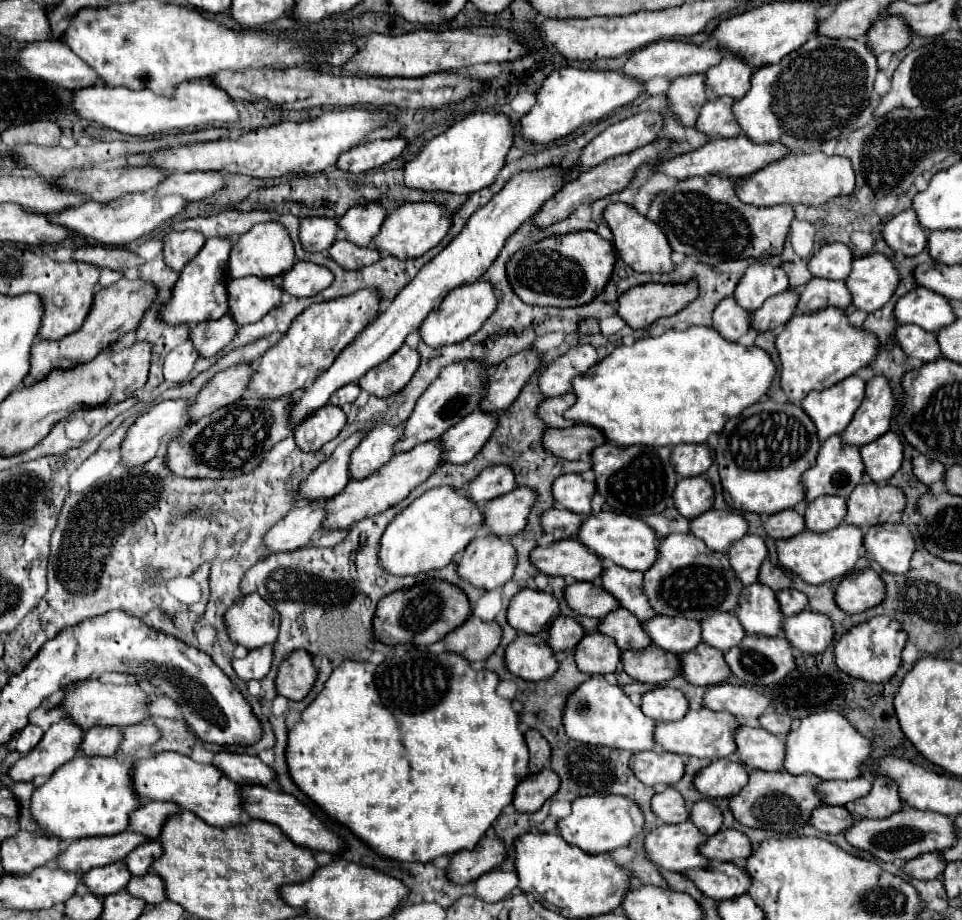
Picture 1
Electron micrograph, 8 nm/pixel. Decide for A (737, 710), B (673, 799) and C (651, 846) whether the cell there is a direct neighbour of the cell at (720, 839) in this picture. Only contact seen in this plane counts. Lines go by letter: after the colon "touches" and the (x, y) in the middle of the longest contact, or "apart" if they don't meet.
A: apart
B: apart
C: touches (702, 854)

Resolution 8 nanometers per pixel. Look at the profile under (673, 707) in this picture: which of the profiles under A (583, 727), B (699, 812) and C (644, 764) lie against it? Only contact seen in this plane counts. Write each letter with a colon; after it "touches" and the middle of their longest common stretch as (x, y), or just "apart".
A: touches (648, 716)
B: apart
C: apart

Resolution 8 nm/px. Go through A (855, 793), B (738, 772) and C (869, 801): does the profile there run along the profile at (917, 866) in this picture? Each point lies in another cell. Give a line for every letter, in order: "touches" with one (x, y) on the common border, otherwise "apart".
A: apart
B: apart
C: apart

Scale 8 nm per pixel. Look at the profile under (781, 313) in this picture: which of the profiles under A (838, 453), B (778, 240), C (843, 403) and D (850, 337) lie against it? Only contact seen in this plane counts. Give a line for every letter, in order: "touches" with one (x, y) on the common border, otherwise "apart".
A: apart
B: apart
C: apart
D: touches (784, 324)

